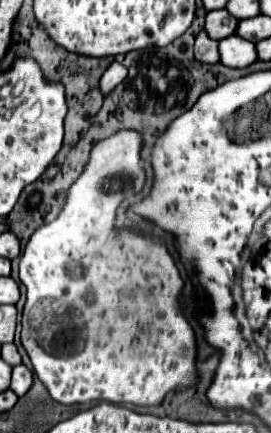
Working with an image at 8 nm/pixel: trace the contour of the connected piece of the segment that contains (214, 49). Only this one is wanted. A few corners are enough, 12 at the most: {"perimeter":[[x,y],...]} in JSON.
{"perimeter":[[200,31],[194,57],[200,63],[220,61],[218,41]]}

